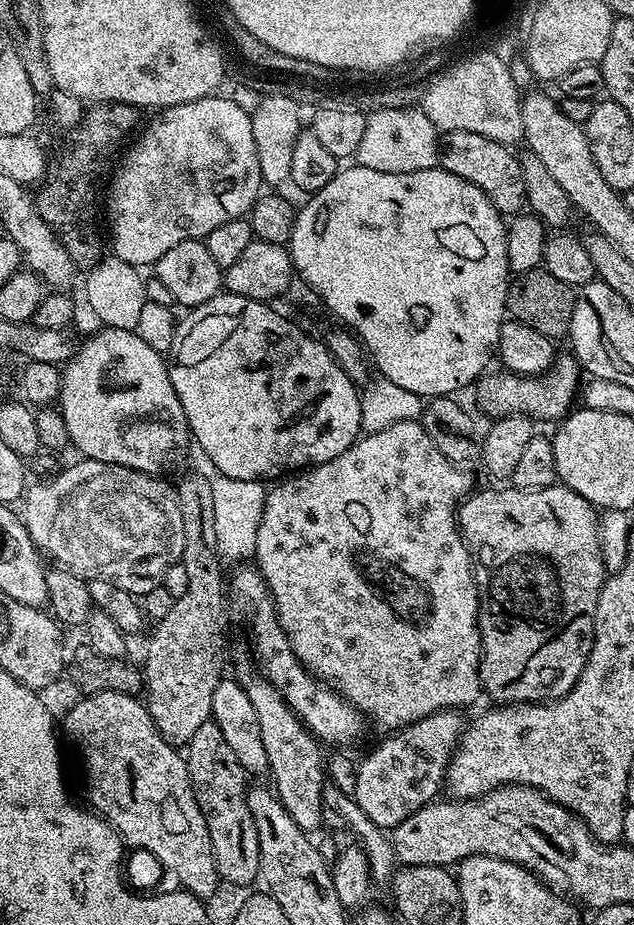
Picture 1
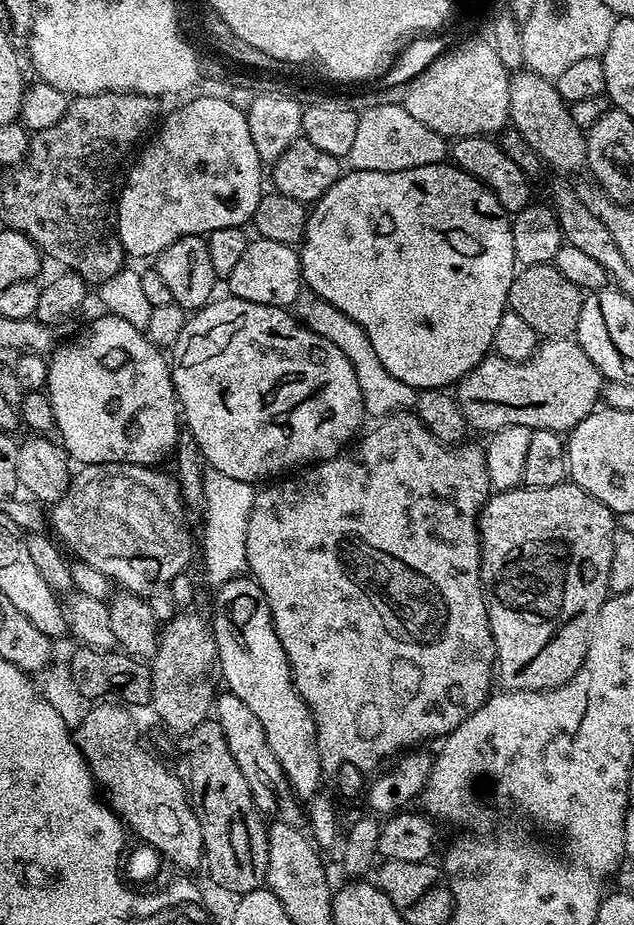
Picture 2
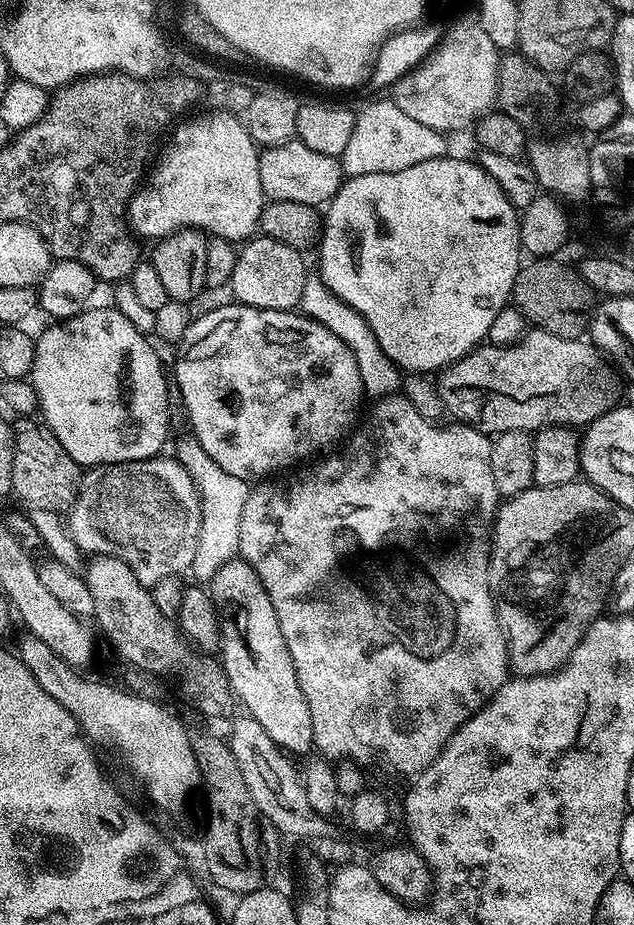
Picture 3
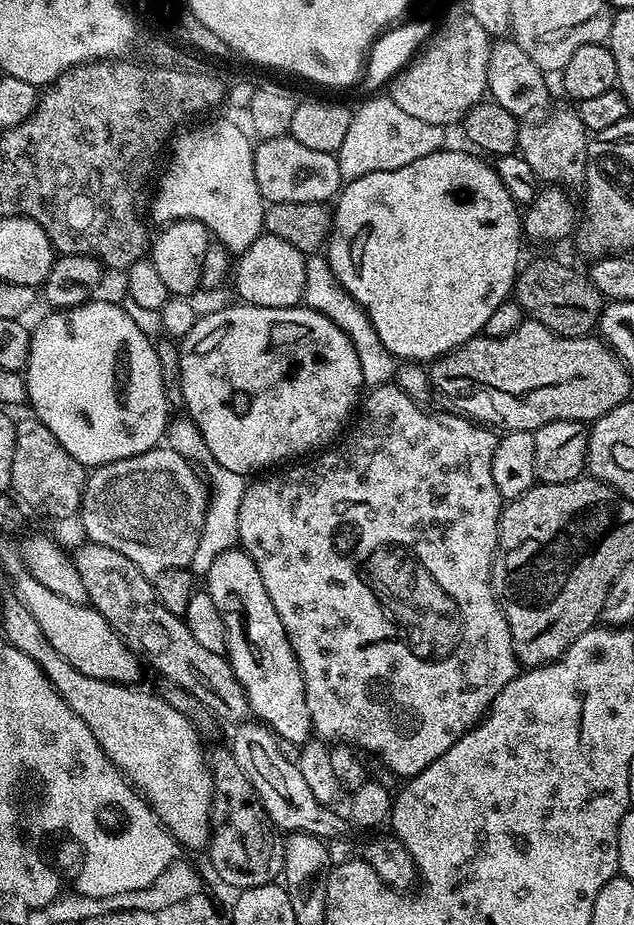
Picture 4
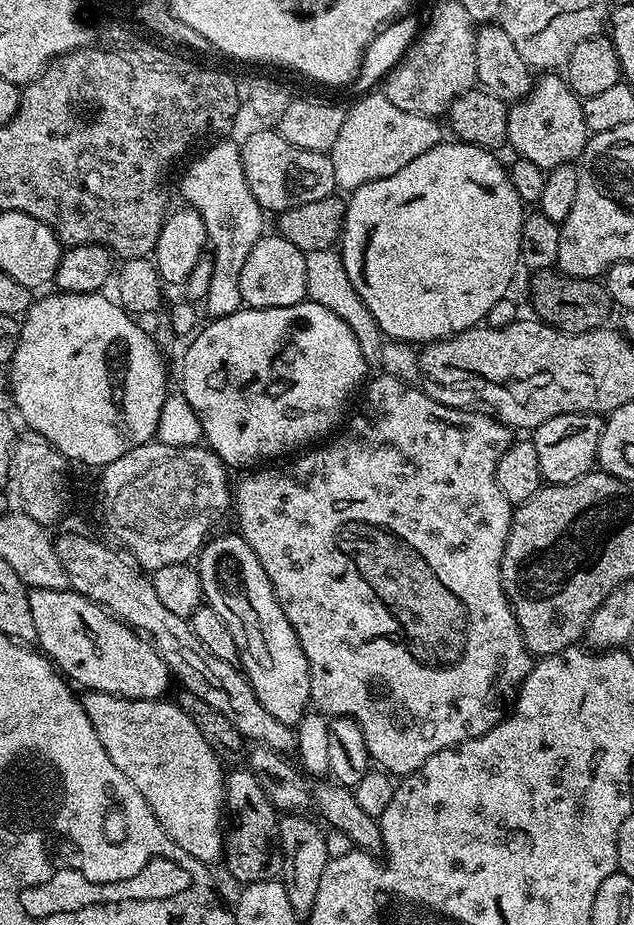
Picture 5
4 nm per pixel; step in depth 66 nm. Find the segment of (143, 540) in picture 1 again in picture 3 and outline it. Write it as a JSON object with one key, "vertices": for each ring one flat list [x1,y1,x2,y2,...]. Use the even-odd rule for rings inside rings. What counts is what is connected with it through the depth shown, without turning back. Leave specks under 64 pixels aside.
{"vertices":[[161,454,148,460,89,467,81,475,75,499,67,509,66,523,81,552,93,557,117,556,130,566,134,578,150,590,162,578,179,577,180,572,187,573,191,569,198,550,201,515,200,497,188,472,171,455]]}

